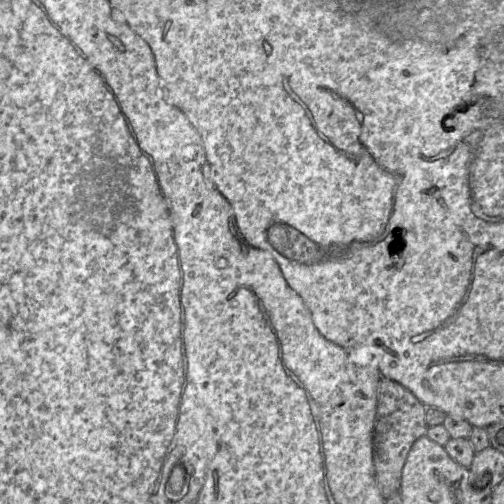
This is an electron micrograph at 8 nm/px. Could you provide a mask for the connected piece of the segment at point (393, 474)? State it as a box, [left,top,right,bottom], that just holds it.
[373,375,426,498]

